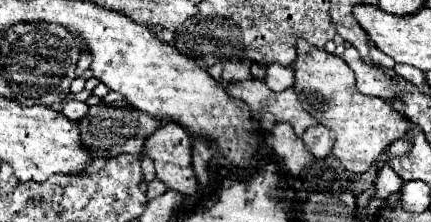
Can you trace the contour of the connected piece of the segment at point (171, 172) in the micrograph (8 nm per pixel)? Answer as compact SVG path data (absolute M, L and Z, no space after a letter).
M175 122L161 124L145 140L145 152L155 162L157 178L171 190L185 196L197 192L197 176L193 172L191 138Z

